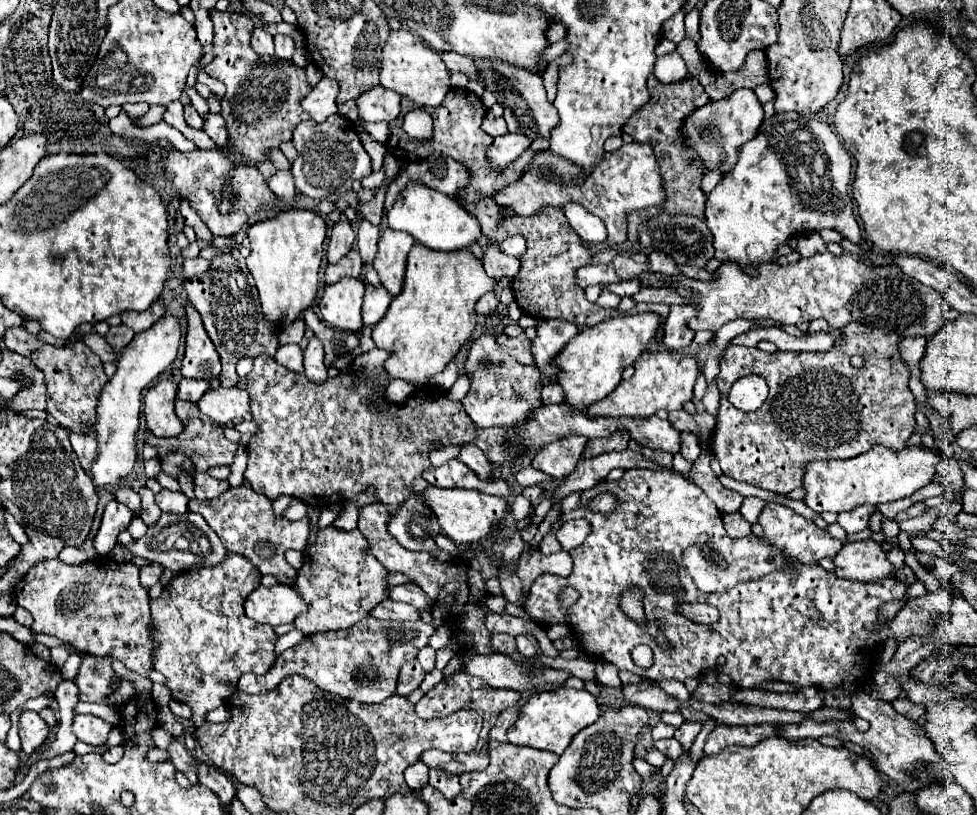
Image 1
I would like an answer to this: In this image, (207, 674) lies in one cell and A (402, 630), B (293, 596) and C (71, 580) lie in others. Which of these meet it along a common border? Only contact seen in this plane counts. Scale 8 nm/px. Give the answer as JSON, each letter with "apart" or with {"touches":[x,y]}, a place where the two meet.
{"A":{"touches":[255,673]},"B":{"touches":[252,618]},"C":{"touches":[148,634]}}

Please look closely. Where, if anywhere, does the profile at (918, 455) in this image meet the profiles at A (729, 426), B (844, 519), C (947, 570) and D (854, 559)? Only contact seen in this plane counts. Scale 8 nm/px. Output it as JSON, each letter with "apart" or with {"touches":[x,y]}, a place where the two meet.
{"A":{"touches":[848,458]},"B":{"touches":[857,506]},"C":"apart","D":"apart"}

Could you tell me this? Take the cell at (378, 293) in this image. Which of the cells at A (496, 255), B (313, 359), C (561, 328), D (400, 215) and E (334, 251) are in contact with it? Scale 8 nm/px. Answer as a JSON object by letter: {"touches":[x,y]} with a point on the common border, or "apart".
{"A":"apart","B":"apart","C":"apart","D":"apart","E":"apart"}

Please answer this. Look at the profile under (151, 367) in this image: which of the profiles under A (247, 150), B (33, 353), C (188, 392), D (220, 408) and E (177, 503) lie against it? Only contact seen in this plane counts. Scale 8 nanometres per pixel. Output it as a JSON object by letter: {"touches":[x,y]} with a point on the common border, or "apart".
{"A":"apart","B":{"touches":[98,402]},"C":"apart","D":"apart","E":"apart"}

